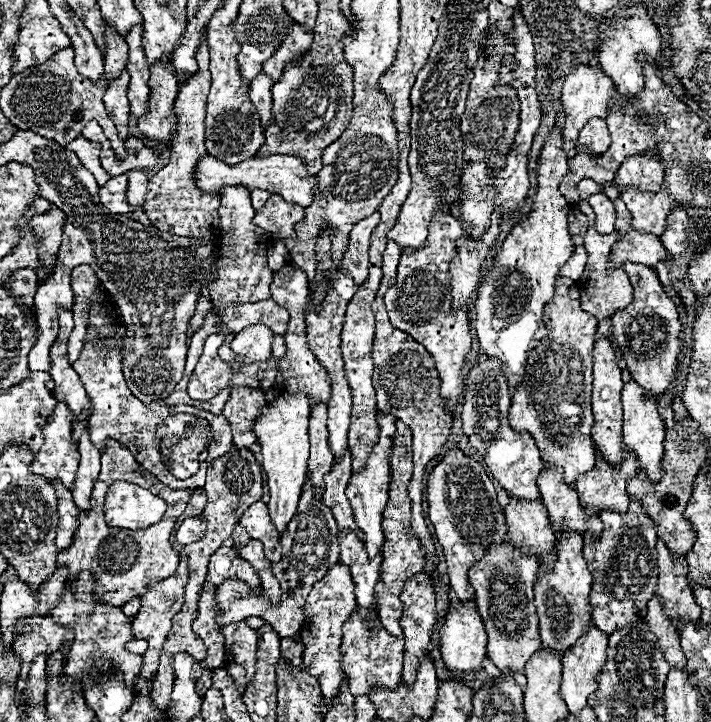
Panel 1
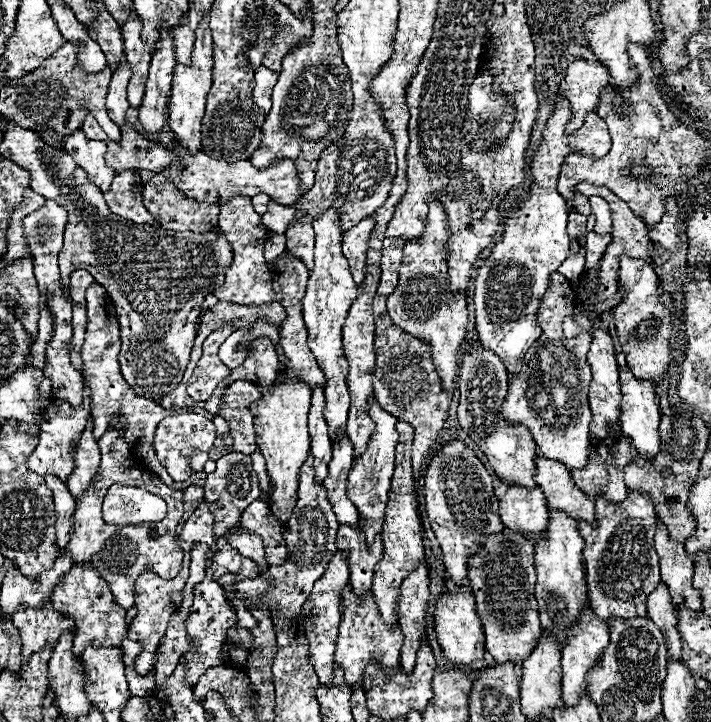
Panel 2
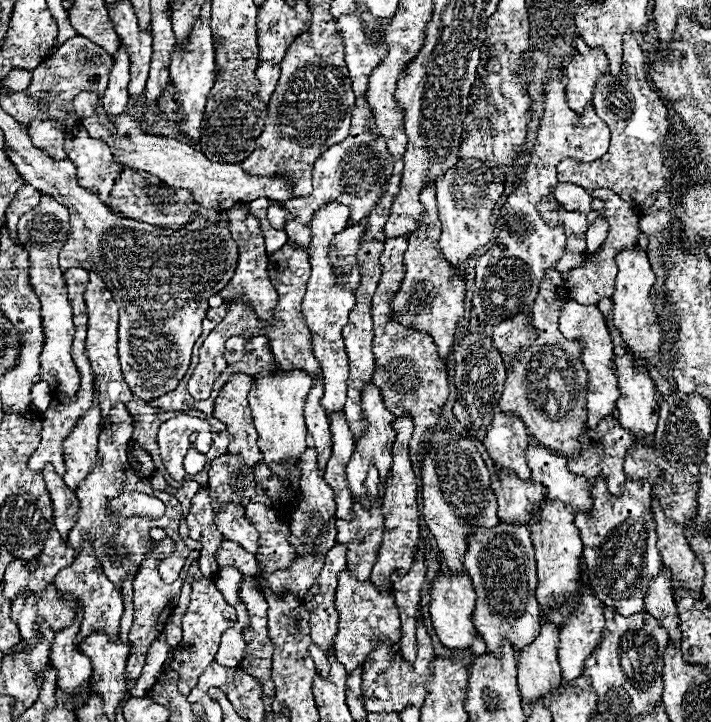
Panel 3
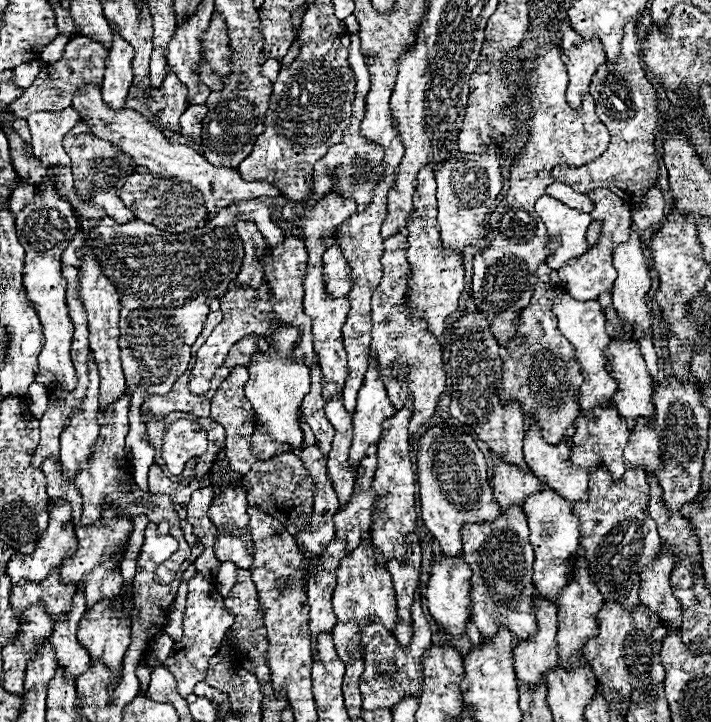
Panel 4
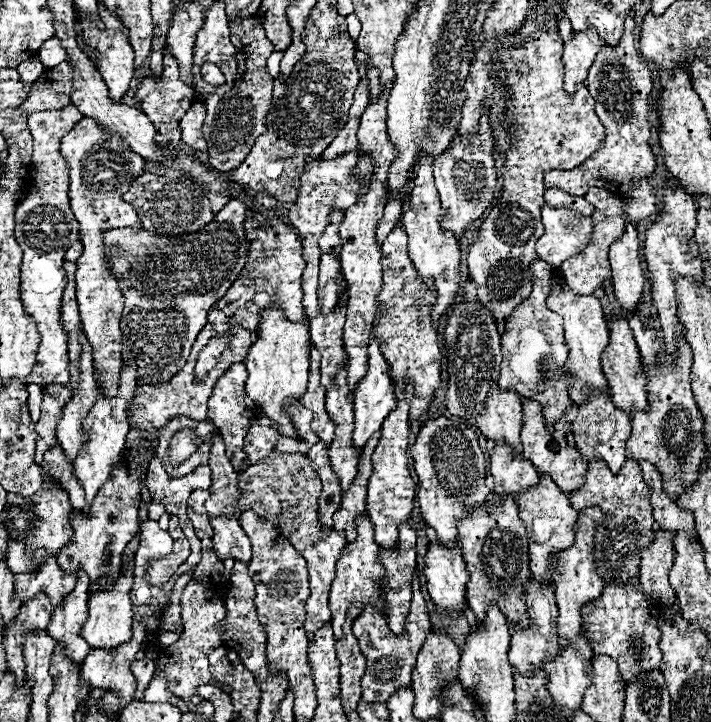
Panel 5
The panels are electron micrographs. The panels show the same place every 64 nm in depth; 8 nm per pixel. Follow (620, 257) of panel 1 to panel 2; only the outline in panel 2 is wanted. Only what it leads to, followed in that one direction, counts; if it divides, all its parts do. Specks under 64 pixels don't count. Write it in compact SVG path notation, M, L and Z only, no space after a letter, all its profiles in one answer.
M580 182L576 186L576 190L590 198L590 196L602 196L608 200L610 208L612 208L612 222L614 222L614 232L612 232L612 244L608 244L608 252L604 252L604 260L602 260L602 268L600 268L600 288L598 288L598 294L600 294L600 300L604 296L610 296L614 290L616 290L616 274L618 274L618 268L620 268L620 256L630 256L630 258L638 258L638 260L644 260L644 262L650 262L654 260L656 256L656 244L650 240L648 236L648 228L644 226L644 222L630 212L628 204L624 204L624 200L620 200L618 196L614 196L608 188L600 188L600 186L592 186L588 182Z

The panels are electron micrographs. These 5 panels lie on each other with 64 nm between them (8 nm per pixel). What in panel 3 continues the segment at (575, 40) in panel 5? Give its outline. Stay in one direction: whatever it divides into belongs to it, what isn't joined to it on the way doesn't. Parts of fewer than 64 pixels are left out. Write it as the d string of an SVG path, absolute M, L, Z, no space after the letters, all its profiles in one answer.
M590 48L590 54L574 54L566 66L566 98L568 106L582 114L592 102L594 86L600 76L608 72L608 60L598 48Z

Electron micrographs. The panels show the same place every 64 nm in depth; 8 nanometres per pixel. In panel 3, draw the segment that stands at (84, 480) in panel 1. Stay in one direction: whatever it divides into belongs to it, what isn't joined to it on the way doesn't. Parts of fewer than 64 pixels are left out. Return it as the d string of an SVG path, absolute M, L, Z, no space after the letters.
M92 402L92 408L80 418L72 436L64 440L66 454L66 474L64 482L70 490L76 490L78 484L94 470L98 462L98 424L100 424L100 408Z

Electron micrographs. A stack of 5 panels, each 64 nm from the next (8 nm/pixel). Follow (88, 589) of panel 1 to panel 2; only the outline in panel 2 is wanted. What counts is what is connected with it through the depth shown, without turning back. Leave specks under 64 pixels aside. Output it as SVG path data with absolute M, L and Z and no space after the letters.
M89 564L74 565L64 580L60 580L56 592L52 594L52 606L74 620L76 624L76 636L74 636L74 646L72 654L74 658L82 658L84 650L90 646L98 648L120 648L122 640L128 638L128 624L126 624L126 610L120 608L114 600L112 594L108 592L108 584L104 584L104 579L95 568Z

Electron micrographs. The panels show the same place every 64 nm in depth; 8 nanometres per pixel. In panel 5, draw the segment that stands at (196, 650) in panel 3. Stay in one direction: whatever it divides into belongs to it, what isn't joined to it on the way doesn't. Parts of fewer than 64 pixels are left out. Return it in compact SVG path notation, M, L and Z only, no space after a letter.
M190 580L184 594L182 594L182 622L184 622L184 632L180 634L178 642L174 642L168 650L164 650L158 660L156 660L156 672L160 672L162 676L166 676L170 680L170 690L180 696L182 700L190 700L196 694L196 688L200 684L212 684L212 674L208 672L208 654L212 652L212 648L222 646L222 628L218 628L220 622L224 622L226 618L226 608L220 602L220 596L216 596L212 590L204 588L202 582L194 582Z

